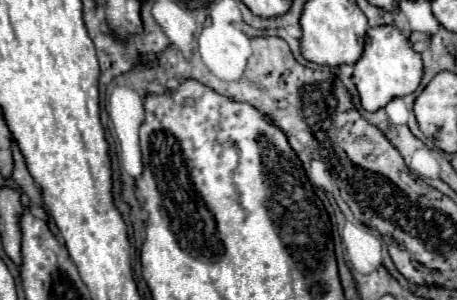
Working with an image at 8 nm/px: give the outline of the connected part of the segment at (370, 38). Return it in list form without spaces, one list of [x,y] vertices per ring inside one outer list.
[[[376,26],[368,28],[364,52],[354,64],[354,84],[358,88],[362,108],[374,112],[384,108],[392,98],[412,94],[422,80],[422,60],[420,54],[412,50],[408,38],[394,26]]]

